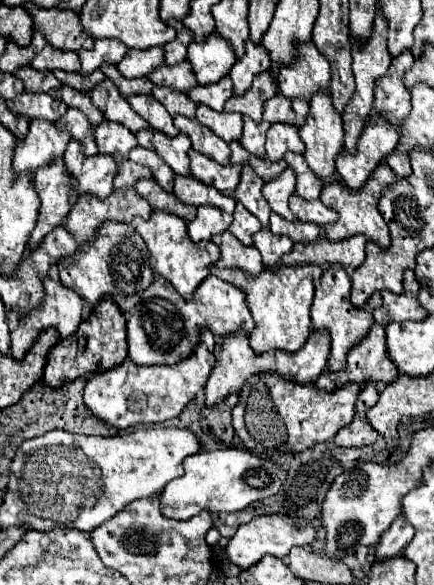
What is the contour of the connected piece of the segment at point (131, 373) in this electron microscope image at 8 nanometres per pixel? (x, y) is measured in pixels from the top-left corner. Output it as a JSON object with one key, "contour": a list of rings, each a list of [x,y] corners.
{"contour":[[[202,331],[198,351],[194,351],[186,363],[178,363],[178,367],[138,367],[126,359],[110,371],[90,375],[84,389],[84,403],[98,421],[114,429],[126,429],[142,423],[162,423],[184,411],[194,395],[206,385],[214,363],[214,335],[210,335],[210,331]]]}

